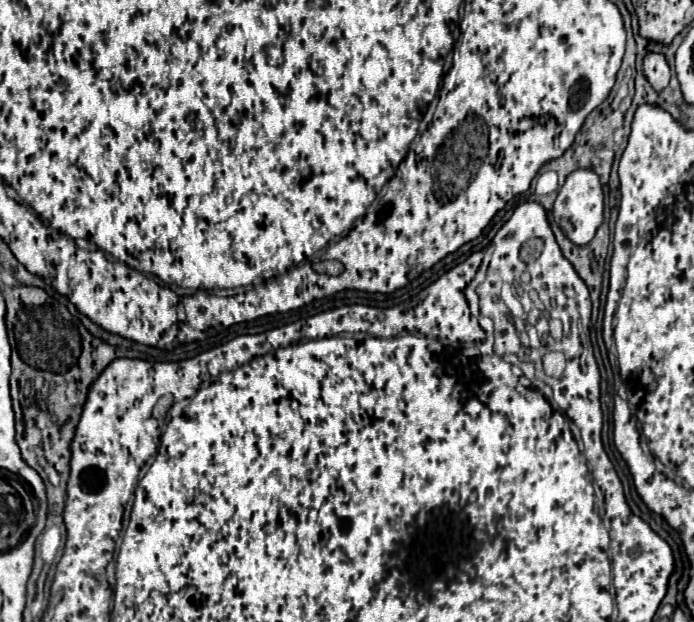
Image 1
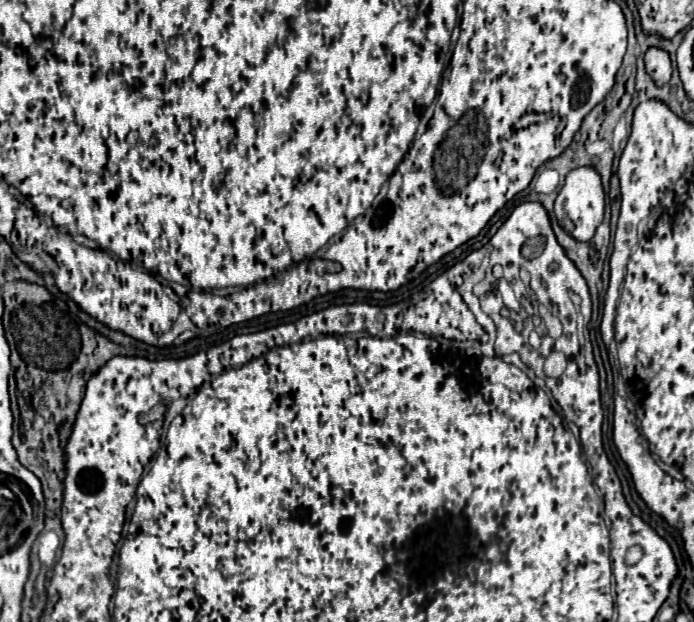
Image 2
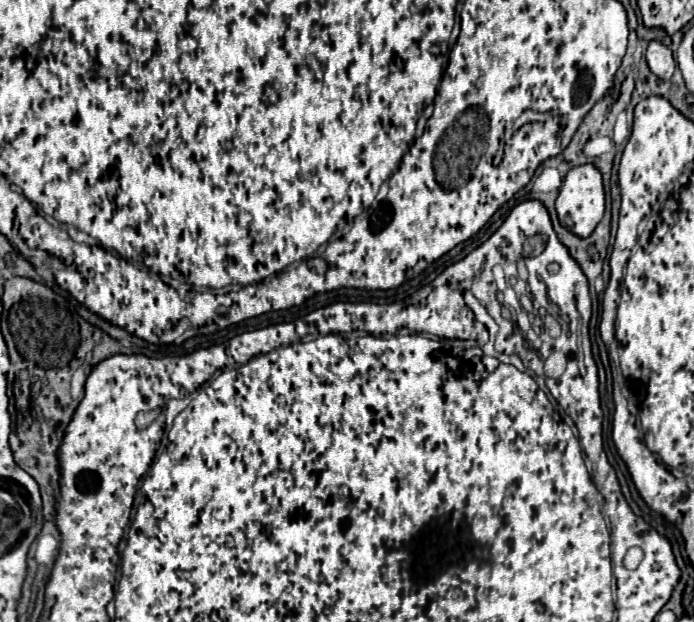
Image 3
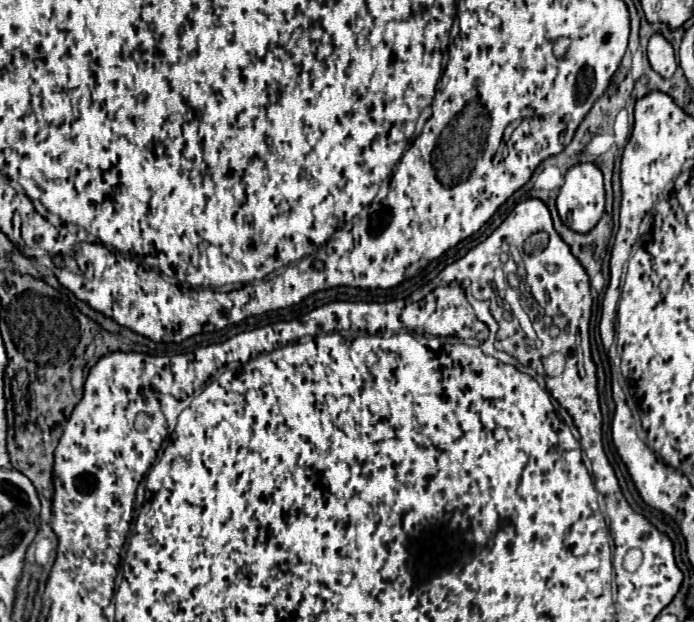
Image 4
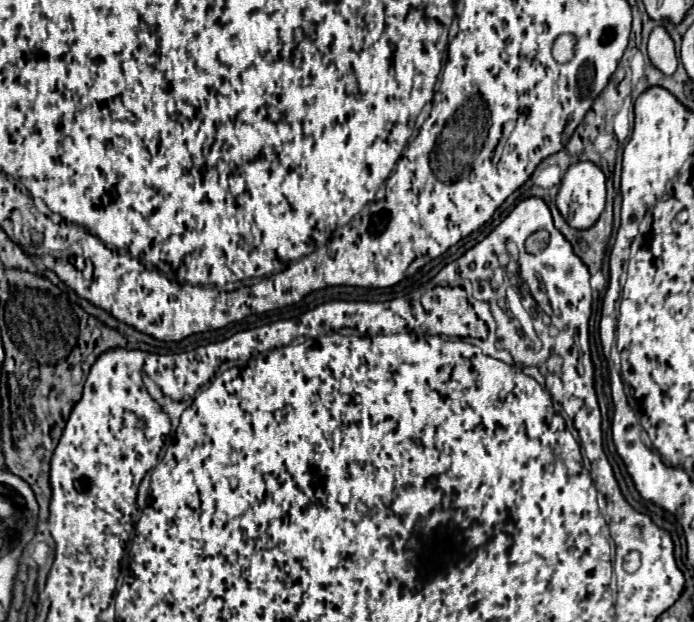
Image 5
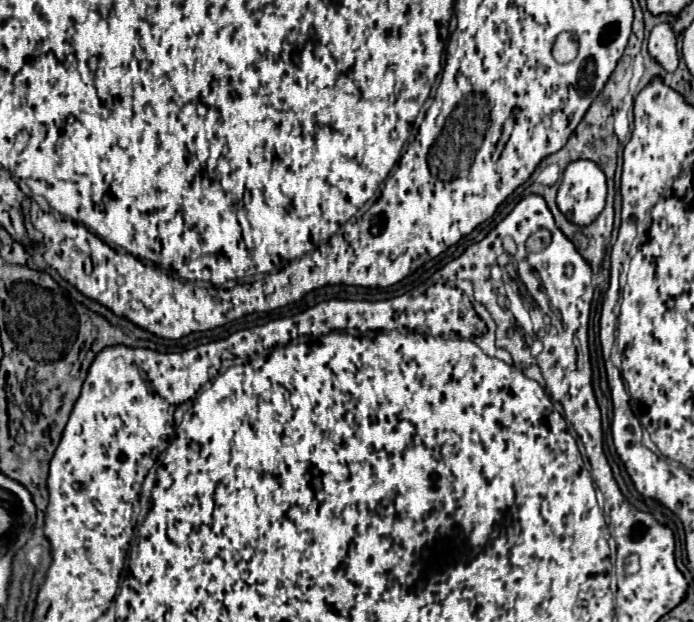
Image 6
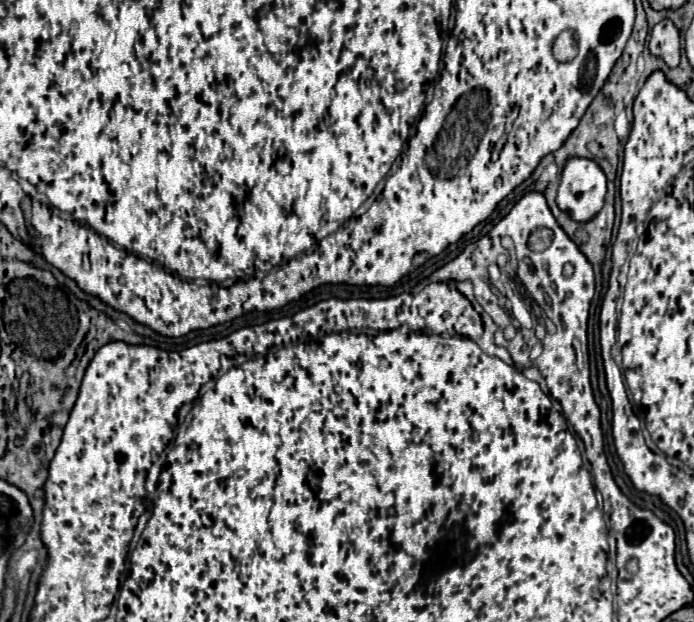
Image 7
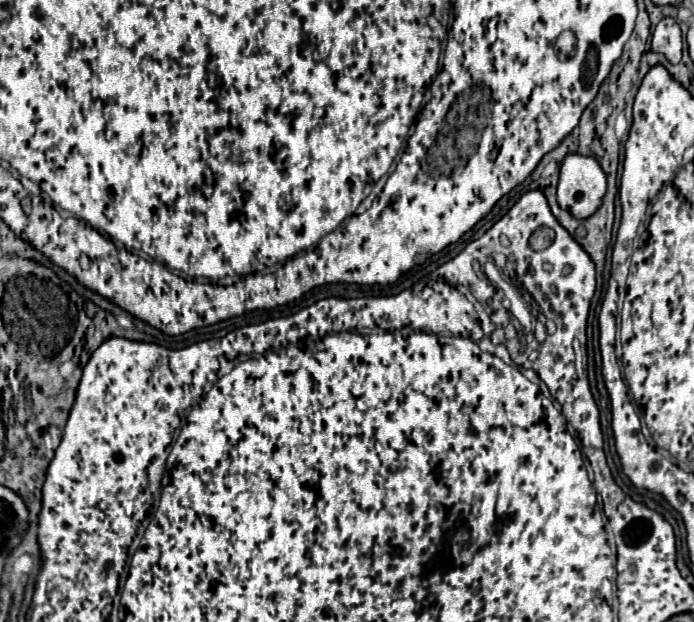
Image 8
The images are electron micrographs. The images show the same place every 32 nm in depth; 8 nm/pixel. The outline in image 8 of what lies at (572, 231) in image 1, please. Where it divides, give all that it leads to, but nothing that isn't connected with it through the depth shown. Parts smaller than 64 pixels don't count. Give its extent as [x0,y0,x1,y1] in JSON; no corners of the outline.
[558,152,606,218]

